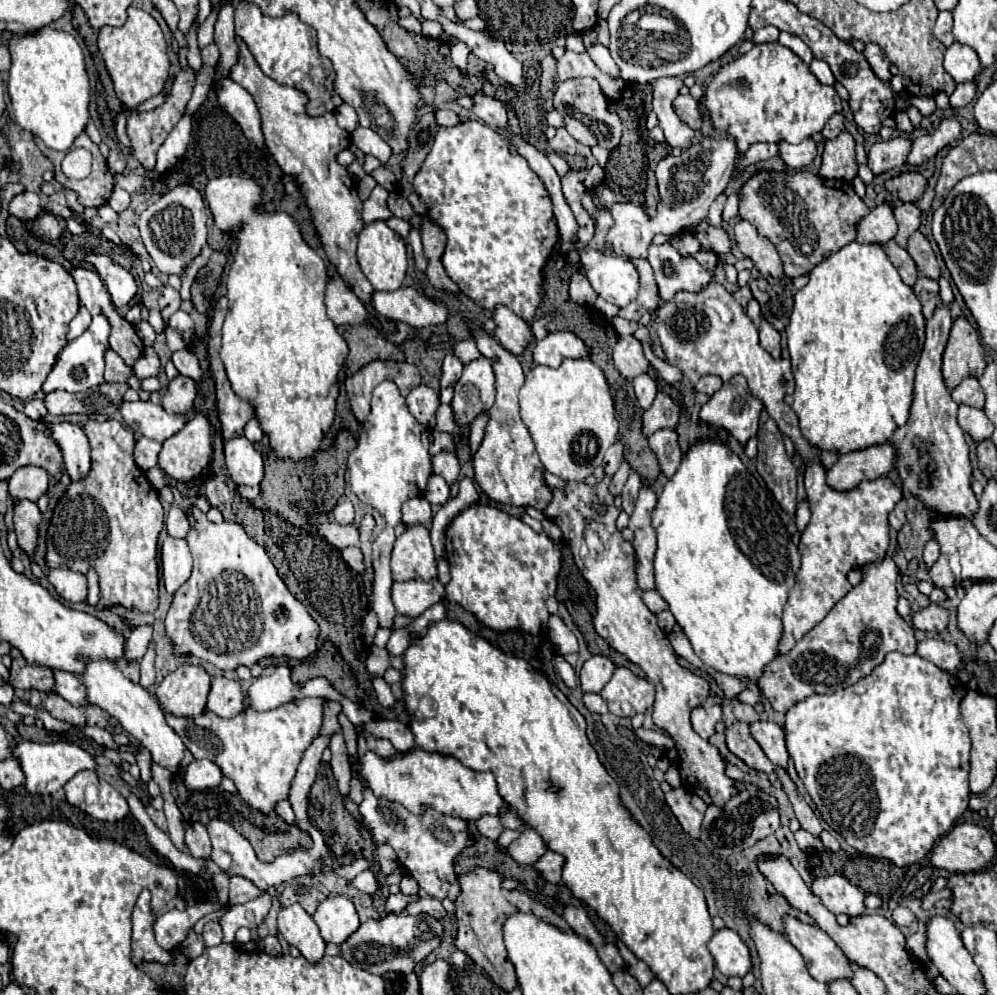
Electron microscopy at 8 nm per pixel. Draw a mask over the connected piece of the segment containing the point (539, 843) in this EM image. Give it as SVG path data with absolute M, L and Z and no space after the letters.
M527 829L521 833L521 837L515 843L511 843L511 847L507 847L507 851L517 863L533 865L547 851L547 845L535 829Z

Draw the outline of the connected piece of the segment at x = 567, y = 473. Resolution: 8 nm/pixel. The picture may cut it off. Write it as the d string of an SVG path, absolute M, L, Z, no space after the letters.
M565 359L557 369L543 365L533 367L525 375L525 385L519 391L519 405L521 419L533 437L543 467L563 481L583 481L585 477L589 477L593 469L601 465L609 445L613 445L617 439L619 425L615 419L609 385L603 371L591 359Z

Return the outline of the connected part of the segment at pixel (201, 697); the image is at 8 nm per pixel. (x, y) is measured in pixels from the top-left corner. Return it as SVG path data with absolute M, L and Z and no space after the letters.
M185 663L161 681L155 695L165 713L197 717L205 711L209 691L211 675L201 665Z

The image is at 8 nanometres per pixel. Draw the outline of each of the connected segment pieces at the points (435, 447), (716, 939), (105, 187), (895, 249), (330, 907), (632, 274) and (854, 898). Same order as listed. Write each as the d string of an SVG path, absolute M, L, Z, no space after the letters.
M434 430L431 433L429 455L432 457L439 453L439 451L445 451L447 447L451 447L451 451L455 451L457 441L451 435L447 435L447 433L439 433L439 431Z
M727 927L711 937L709 951L717 969L727 977L743 977L747 971L751 971L751 955L747 943Z
M81 133L81 135L75 139L75 143L73 143L73 147L85 147L85 149L89 149L89 151L93 153L93 169L91 169L89 177L87 177L87 179L81 179L81 181L71 181L71 179L67 179L67 177L63 175L63 171L61 171L61 161L63 161L63 157L65 157L65 151L55 151L55 149L45 147L45 143L43 143L39 137L35 137L35 143L37 143L37 147L41 149L41 153L43 153L47 159L53 161L55 179L57 179L63 187L73 189L73 191L79 195L79 203L81 203L83 207L101 207L101 205L105 205L105 203L109 201L111 191L113 191L113 175L109 173L107 161L105 161L105 157L101 155L99 147L89 139L87 133Z
M895 241L885 243L885 245L883 245L883 251L887 253L887 257L889 257L889 261L893 263L893 267L899 271L901 281L903 281L905 285L913 287L919 273L917 273L917 267L915 267L913 259L909 257L909 253L907 253L905 249L901 249Z
M337 895L327 897L313 915L325 943L343 943L359 927L359 917L351 899Z
M575 243L581 263L587 269L587 279L605 301L625 307L637 297L639 277L629 259L617 255L595 255L595 251L585 251L583 243Z
M839 873L813 879L811 889L823 901L823 905L835 915L845 913L849 917L859 917L867 909L865 907L865 893L859 887L851 885Z

